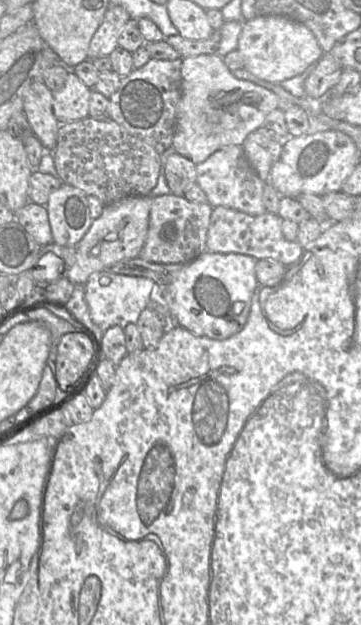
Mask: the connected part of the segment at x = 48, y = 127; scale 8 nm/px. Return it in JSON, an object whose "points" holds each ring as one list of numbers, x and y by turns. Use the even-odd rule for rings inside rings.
{"points":[[43,81,33,82,24,97,23,111,34,135,53,152,61,125,53,113,53,93]]}

